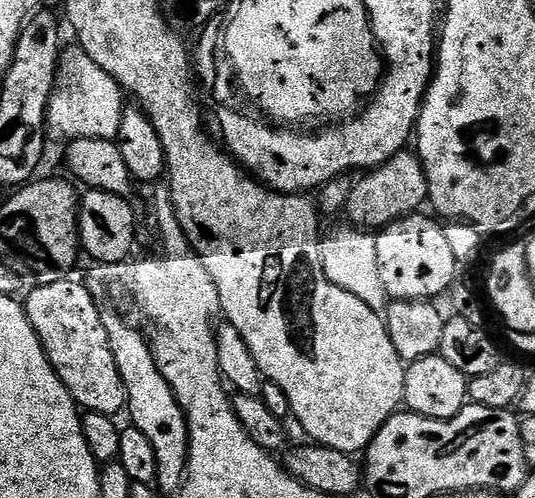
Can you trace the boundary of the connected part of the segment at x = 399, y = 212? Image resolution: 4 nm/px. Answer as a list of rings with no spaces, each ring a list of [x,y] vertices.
[[[413,152],[397,154],[387,164],[368,171],[348,191],[344,213],[354,227],[364,228],[369,232],[380,232],[392,222],[406,218],[409,214],[418,213],[426,205],[429,196],[427,176],[420,158]]]

